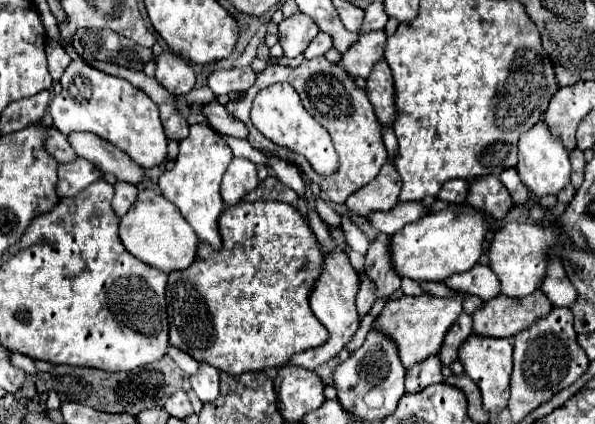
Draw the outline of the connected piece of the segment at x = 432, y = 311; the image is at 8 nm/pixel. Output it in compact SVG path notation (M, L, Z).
M404 295L402 299L388 301L386 307L382 309L382 313L374 319L372 327L374 327L374 331L390 337L396 343L402 365L406 365L406 369L410 369L412 365L438 353L448 327L456 321L456 317L460 313L462 313L462 299L458 299L458 297L440 299L434 295L422 295L422 297Z

